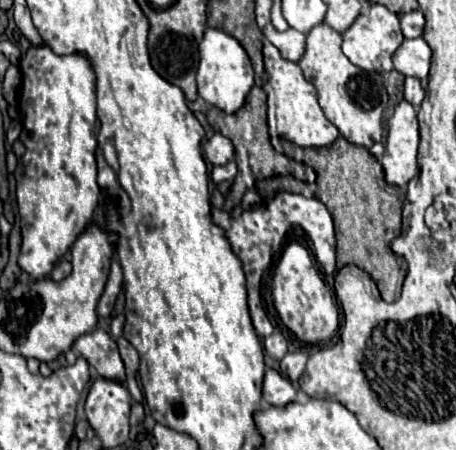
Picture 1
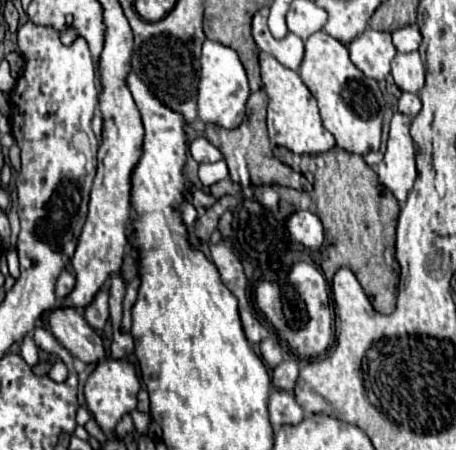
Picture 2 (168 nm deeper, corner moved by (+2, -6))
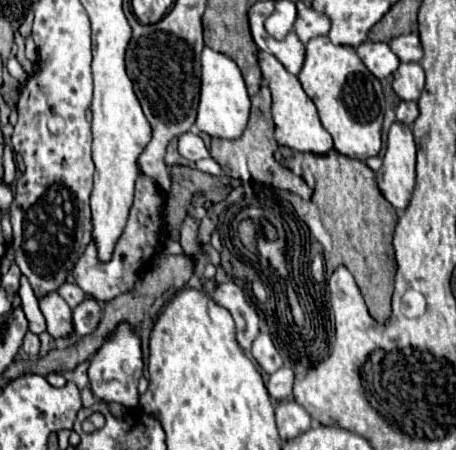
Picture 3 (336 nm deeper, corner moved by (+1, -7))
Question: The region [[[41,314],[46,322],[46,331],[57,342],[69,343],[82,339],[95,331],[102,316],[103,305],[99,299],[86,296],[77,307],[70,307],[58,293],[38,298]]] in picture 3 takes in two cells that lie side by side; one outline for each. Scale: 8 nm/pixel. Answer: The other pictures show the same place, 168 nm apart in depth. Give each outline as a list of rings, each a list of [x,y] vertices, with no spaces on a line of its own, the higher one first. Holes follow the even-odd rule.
[[[55,291],[43,295],[43,298],[38,298],[38,301],[46,322],[47,333],[57,342],[61,342],[60,339],[67,341],[73,332],[72,307]]]
[[[86,296],[83,302],[72,308],[73,332],[69,335],[69,343],[82,339],[95,331],[102,316],[103,305],[99,299]]]

